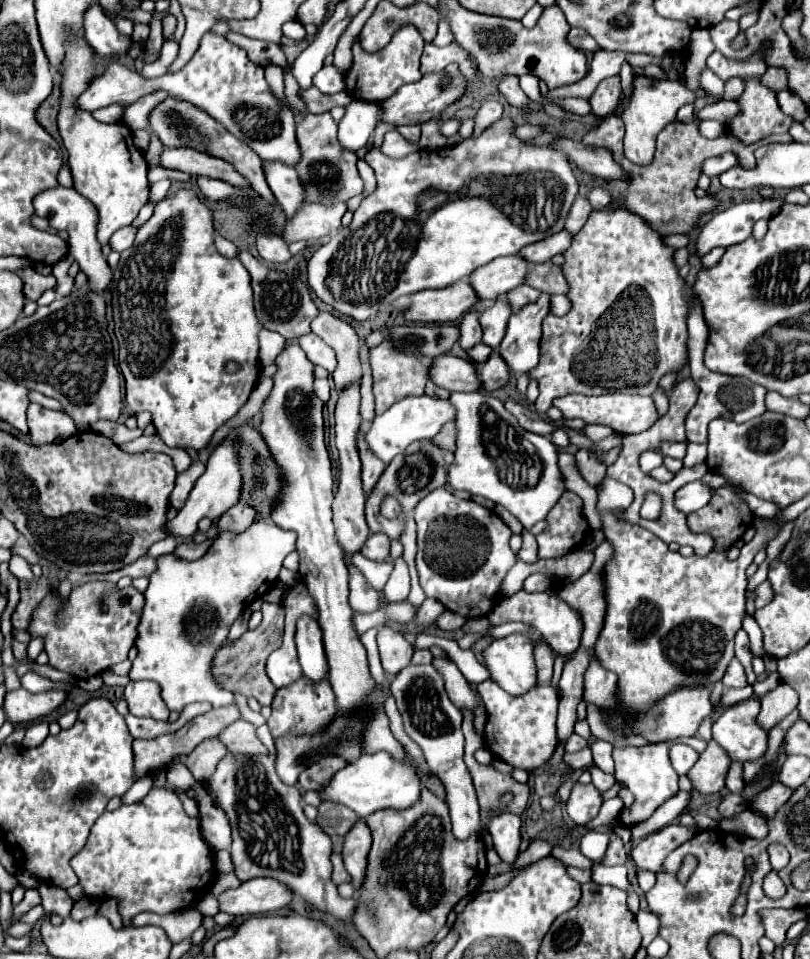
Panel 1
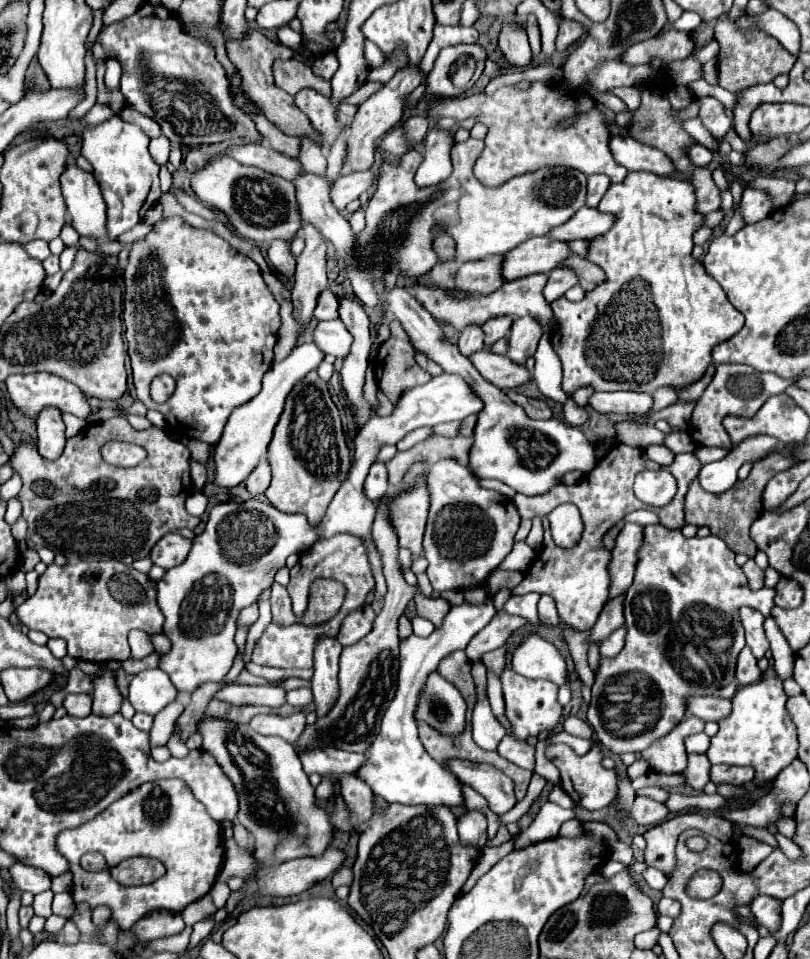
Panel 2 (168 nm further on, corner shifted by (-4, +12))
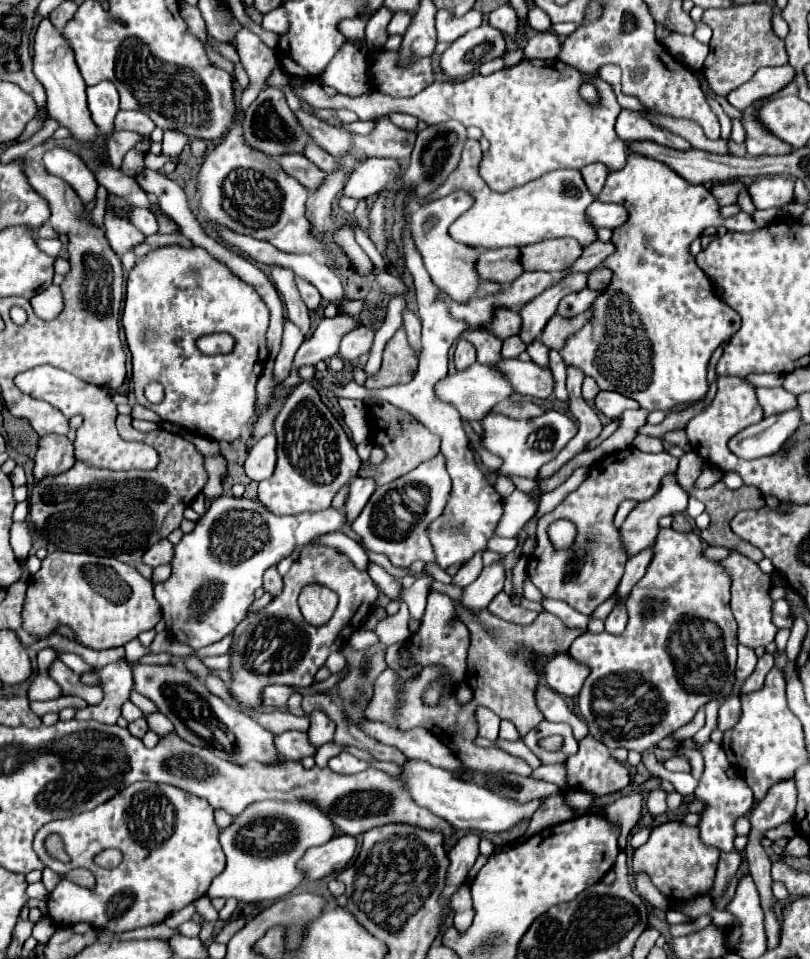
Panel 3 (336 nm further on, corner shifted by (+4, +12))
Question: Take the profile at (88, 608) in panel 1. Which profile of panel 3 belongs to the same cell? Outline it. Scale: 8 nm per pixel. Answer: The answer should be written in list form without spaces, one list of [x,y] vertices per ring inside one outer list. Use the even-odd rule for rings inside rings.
[[[57,549],[49,553],[43,559],[41,569],[29,577],[23,627],[41,639],[49,637],[59,625],[69,625],[85,647],[123,647],[139,633],[153,629],[159,619],[161,607],[153,597],[153,583],[133,565],[121,563],[113,557]]]

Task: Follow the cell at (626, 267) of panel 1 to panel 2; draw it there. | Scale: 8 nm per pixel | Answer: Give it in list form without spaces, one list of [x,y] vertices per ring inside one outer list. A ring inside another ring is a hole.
[[[627,173],[627,177],[617,183],[611,185],[605,193],[605,197],[601,199],[601,203],[597,205],[597,211],[601,213],[611,213],[615,217],[613,229],[609,229],[609,233],[603,233],[601,237],[593,237],[589,239],[589,247],[587,247],[587,261],[599,265],[605,271],[605,281],[601,285],[597,285],[593,291],[589,291],[583,301],[579,303],[571,303],[565,297],[557,299],[551,303],[557,327],[551,333],[551,345],[555,349],[555,353],[561,359],[563,365],[563,391],[567,395],[571,395],[573,391],[577,391],[579,387],[593,387],[595,391],[643,391],[643,393],[653,393],[657,387],[661,385],[671,385],[675,389],[681,389],[693,381],[697,381],[705,369],[711,365],[711,349],[719,343],[725,341],[729,337],[733,337],[745,323],[745,317],[729,303],[727,295],[723,293],[723,289],[717,285],[717,281],[713,281],[713,277],[709,277],[701,265],[701,261],[695,261],[691,257],[693,251],[693,233],[701,227],[701,215],[695,213],[695,193],[693,193],[693,185],[687,183],[685,179],[675,179],[675,177],[661,177],[655,173]]]

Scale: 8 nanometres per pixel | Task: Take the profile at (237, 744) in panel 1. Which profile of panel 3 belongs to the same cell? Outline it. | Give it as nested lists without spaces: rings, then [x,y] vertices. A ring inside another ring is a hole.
[[[271,711],[271,713],[261,713],[257,715],[257,721],[269,729],[273,735],[279,735],[283,731],[289,729],[297,729],[297,731],[307,731],[309,729],[309,721],[307,717],[295,717],[287,711]]]

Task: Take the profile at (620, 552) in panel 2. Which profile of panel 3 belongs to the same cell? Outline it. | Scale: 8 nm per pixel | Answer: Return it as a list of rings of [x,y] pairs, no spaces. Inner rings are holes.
[[[675,473],[665,475],[657,495],[653,495],[649,501],[641,501],[621,525],[621,541],[627,553],[633,557],[647,549],[659,533],[659,519],[665,515],[681,513],[685,509],[687,493],[679,485]]]

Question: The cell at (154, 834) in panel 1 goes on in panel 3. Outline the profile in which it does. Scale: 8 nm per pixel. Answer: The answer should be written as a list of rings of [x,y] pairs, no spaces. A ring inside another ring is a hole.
[[[133,783],[93,811],[49,821],[37,831],[33,849],[45,867],[61,875],[61,883],[49,893],[49,917],[61,927],[89,923],[95,929],[109,929],[111,933],[165,921],[169,913],[203,897],[213,877],[225,869],[219,827],[213,821],[211,805],[173,785],[159,783]],[[49,833],[63,837],[65,851],[71,857],[69,863],[49,857],[43,847]],[[111,847],[123,851],[121,865],[117,869],[97,867],[93,863],[95,853]],[[75,867],[85,867],[95,875],[97,885],[93,891],[63,877]]]

